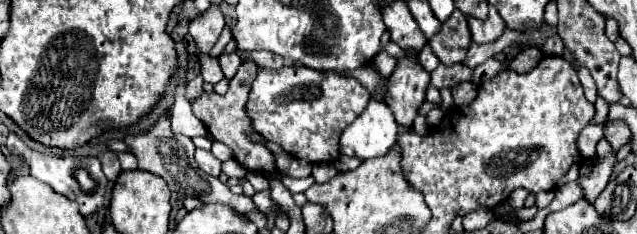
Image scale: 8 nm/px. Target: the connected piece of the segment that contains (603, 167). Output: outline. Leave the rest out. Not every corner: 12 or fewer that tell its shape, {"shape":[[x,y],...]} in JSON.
{"shape":[[603,137],[597,143],[599,163],[591,175],[577,179],[583,199],[595,203],[605,189],[615,151]]}

